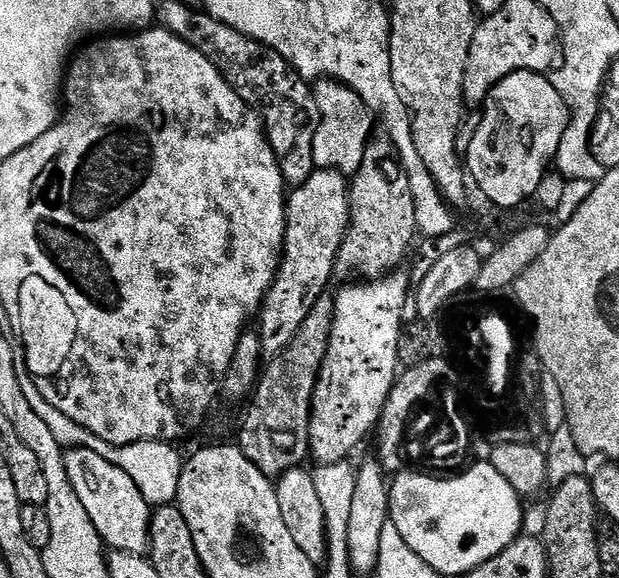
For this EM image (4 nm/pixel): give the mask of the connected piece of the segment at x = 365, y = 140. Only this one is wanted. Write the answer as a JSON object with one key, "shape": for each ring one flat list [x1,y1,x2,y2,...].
{"shape":[[334,79,315,80,314,90,320,114,318,133,314,133,316,166,322,171,339,171,345,177,355,176,374,135,372,110,366,105,366,101,362,101,362,97,358,97,358,93,354,93,354,89]]}

